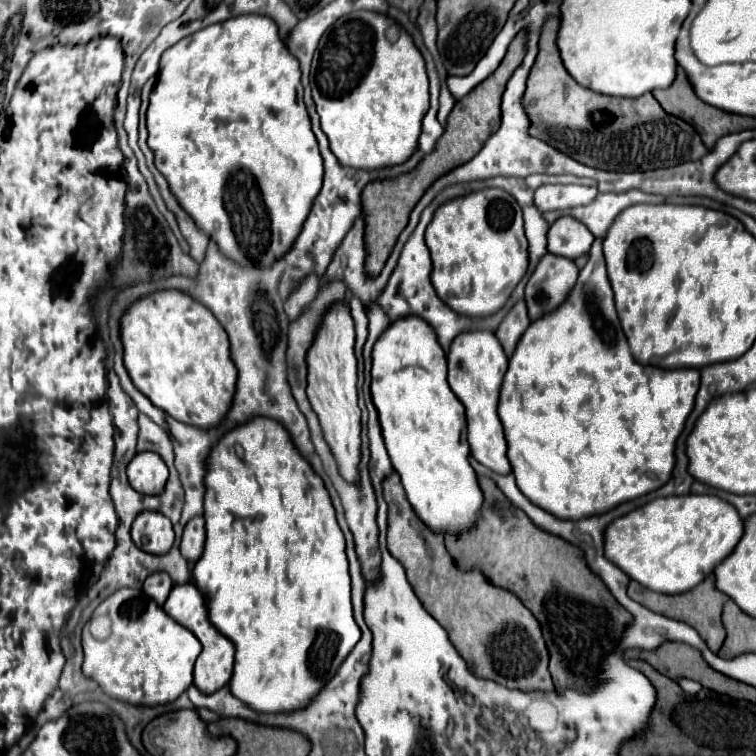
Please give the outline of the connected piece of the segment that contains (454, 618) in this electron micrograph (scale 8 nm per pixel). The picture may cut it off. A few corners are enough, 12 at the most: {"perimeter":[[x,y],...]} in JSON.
{"perimeter":[[383,481],[387,549],[471,673],[551,691],[533,613]]}

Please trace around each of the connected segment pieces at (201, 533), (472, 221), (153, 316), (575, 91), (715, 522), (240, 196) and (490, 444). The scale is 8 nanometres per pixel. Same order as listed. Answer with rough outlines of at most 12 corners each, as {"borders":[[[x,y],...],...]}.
{"borders":[[[205,519],[185,525],[179,549],[187,561],[197,561],[205,545]],[[487,187],[425,231],[453,311],[493,315],[527,271],[521,207]],[[183,291],[121,315],[125,369],[159,409],[223,419],[237,367]],[[545,19],[523,109],[529,135],[607,171],[707,153],[651,93],[581,87]],[[715,495],[659,497],[603,549],[657,593],[699,585],[743,535]],[[265,15],[169,47],[155,165],[223,255],[269,267],[323,183]],[[491,331],[449,347],[471,455],[511,473],[497,401],[507,355]]]}

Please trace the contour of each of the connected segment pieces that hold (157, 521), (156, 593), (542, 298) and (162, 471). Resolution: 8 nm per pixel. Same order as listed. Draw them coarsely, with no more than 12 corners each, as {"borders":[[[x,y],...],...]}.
{"borders":[[[143,511],[131,537],[139,549],[163,555],[175,533],[163,513]],[[163,571],[149,575],[145,591],[157,605],[165,603],[171,577]],[[545,253],[525,287],[529,319],[567,299],[579,269]],[[137,453],[127,465],[135,491],[159,495],[169,471],[157,453]]]}

